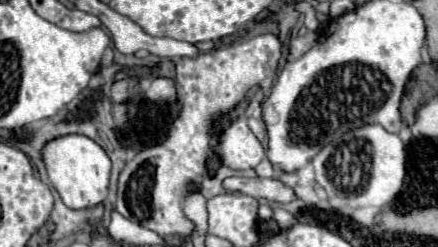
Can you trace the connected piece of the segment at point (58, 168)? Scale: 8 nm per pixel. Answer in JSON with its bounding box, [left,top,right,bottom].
[42,134,112,210]

